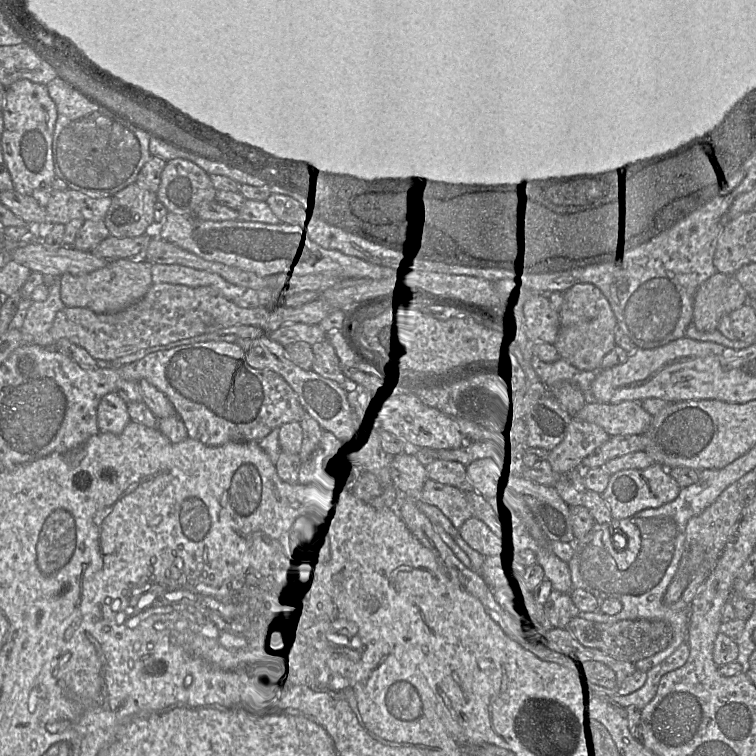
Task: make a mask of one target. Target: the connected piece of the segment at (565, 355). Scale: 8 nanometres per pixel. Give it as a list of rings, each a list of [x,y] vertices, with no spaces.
[[[580,283],[563,292],[560,326],[554,343],[559,358],[583,371],[599,371],[603,358],[615,347],[617,321],[613,310],[594,285]]]

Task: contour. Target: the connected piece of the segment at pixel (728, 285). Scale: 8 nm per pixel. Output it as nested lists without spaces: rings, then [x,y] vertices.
[[[716,273],[698,288],[692,324],[702,332],[714,332],[721,318],[747,304],[747,294],[734,276]]]

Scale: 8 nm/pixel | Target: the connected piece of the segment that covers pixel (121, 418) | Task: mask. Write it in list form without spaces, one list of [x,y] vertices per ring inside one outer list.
[[[115,392],[101,399],[97,408],[97,424],[101,433],[120,434],[130,420],[127,404]]]

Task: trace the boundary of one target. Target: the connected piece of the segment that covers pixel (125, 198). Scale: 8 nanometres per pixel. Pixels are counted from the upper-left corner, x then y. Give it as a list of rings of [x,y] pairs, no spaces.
[[[135,182],[111,198],[111,204],[103,218],[110,236],[127,238],[150,233],[156,193]]]

